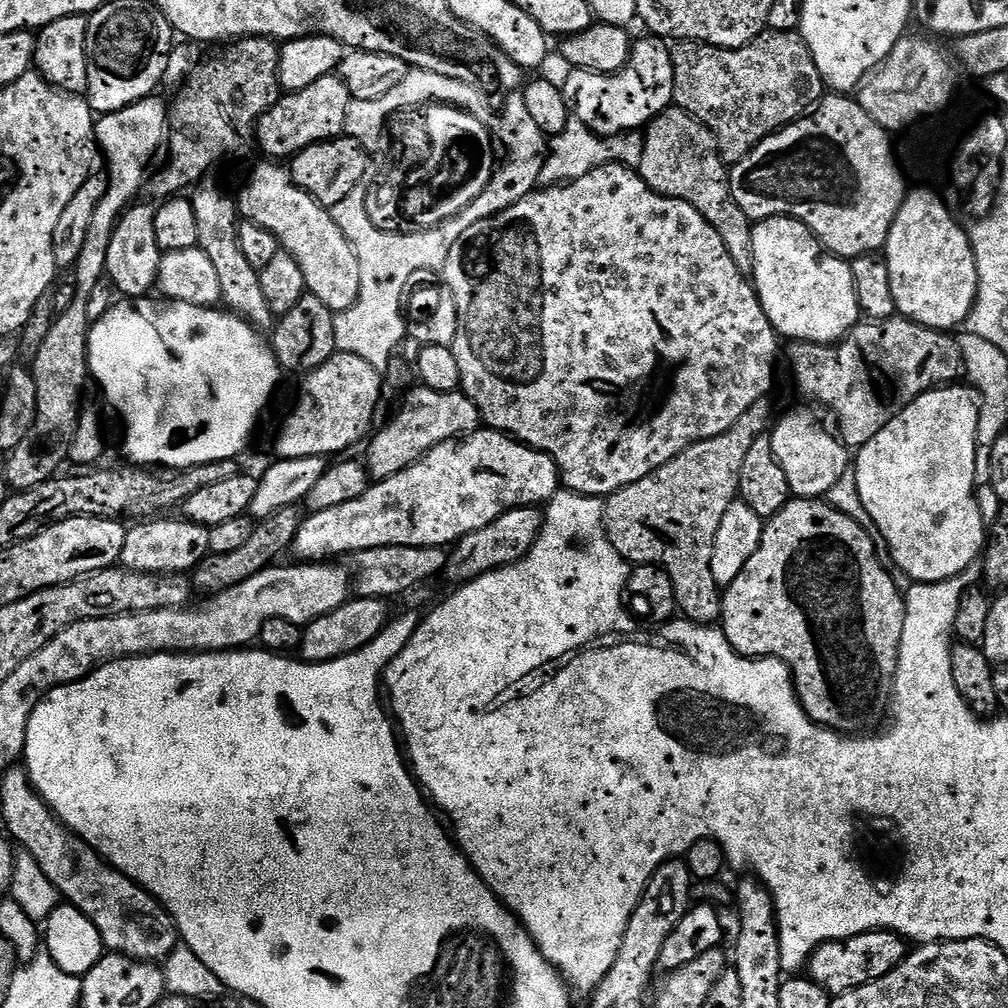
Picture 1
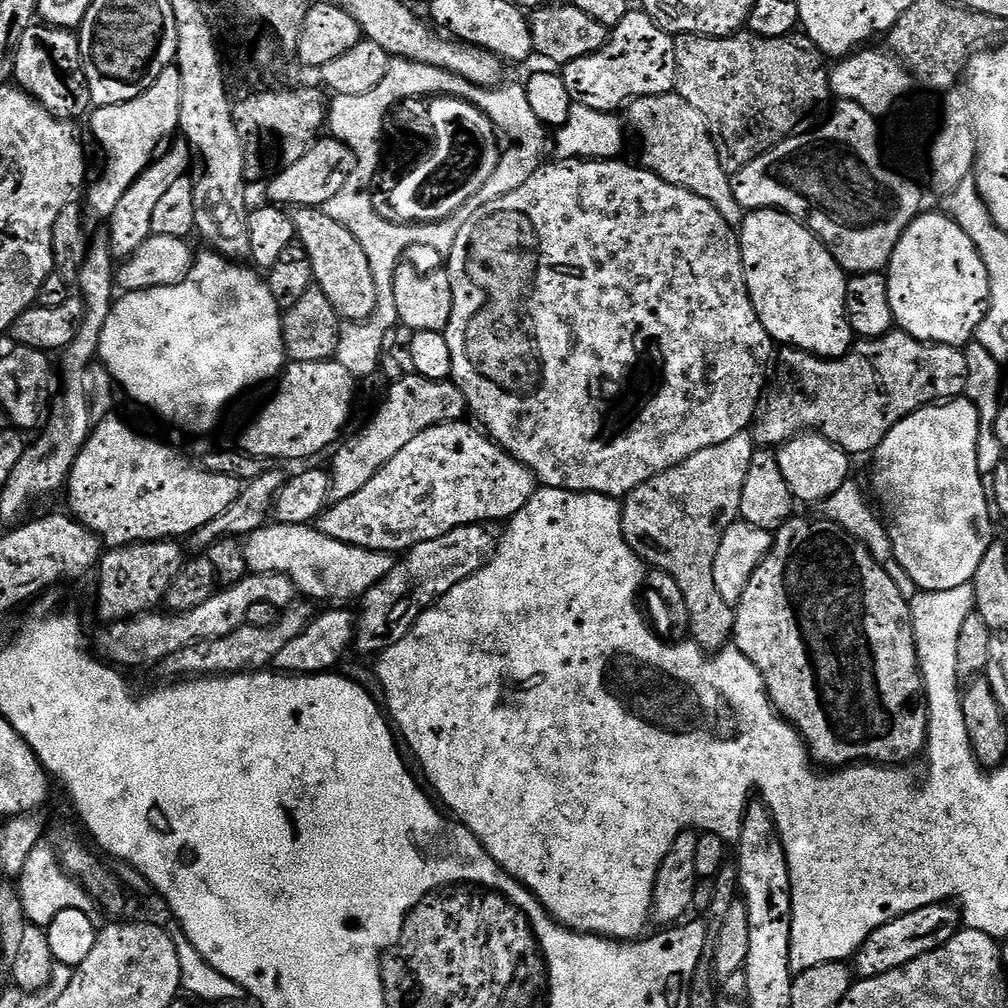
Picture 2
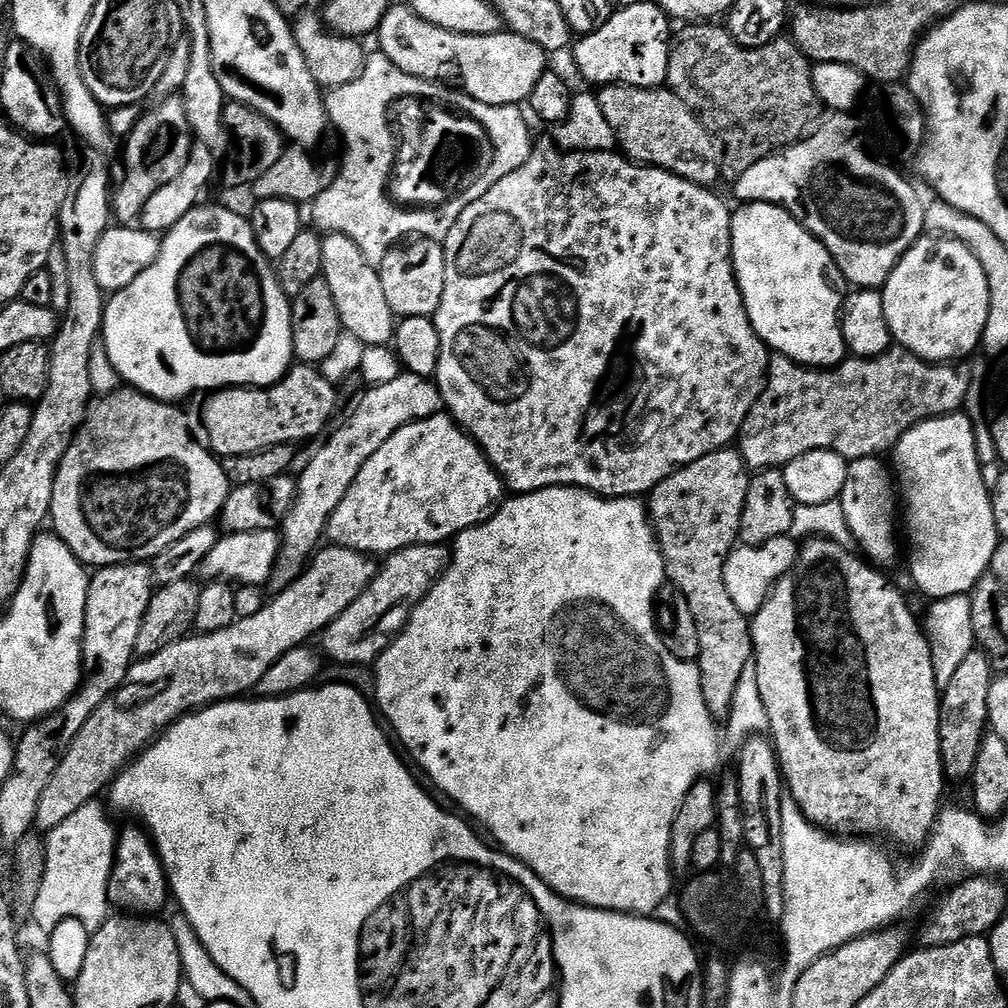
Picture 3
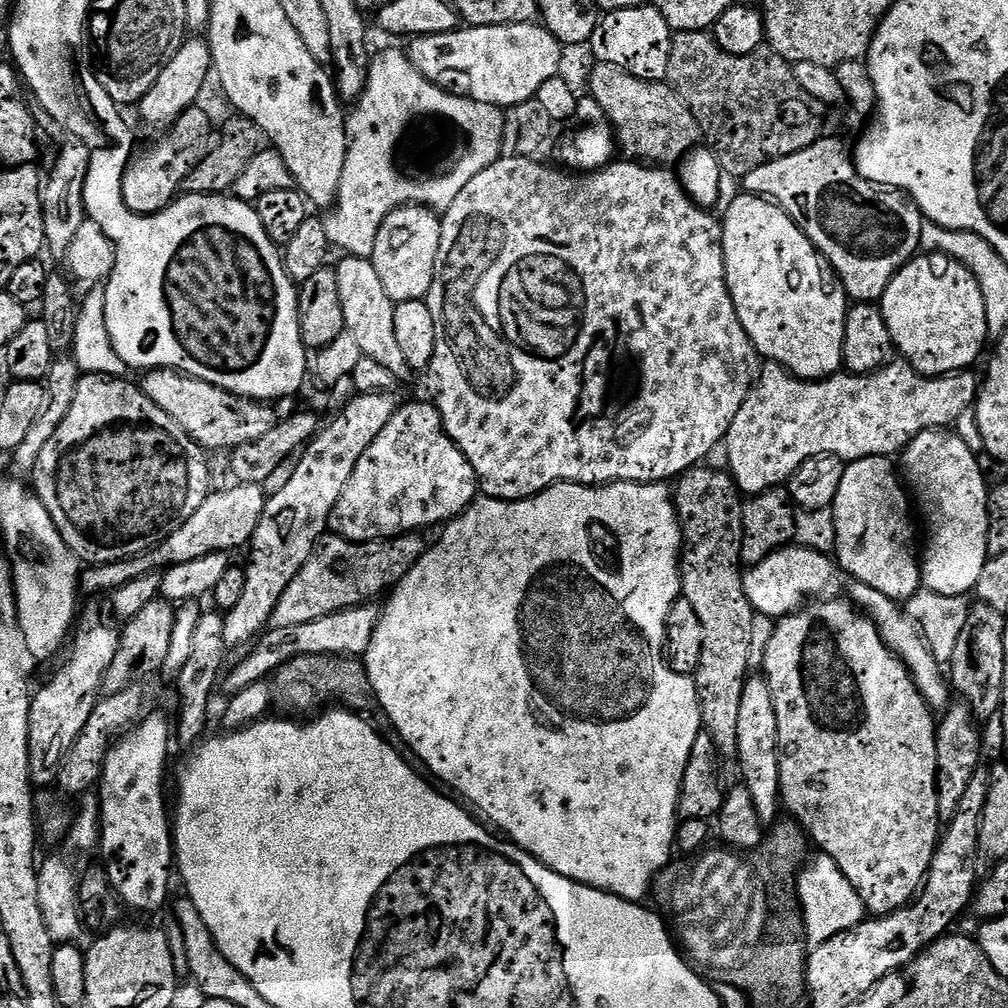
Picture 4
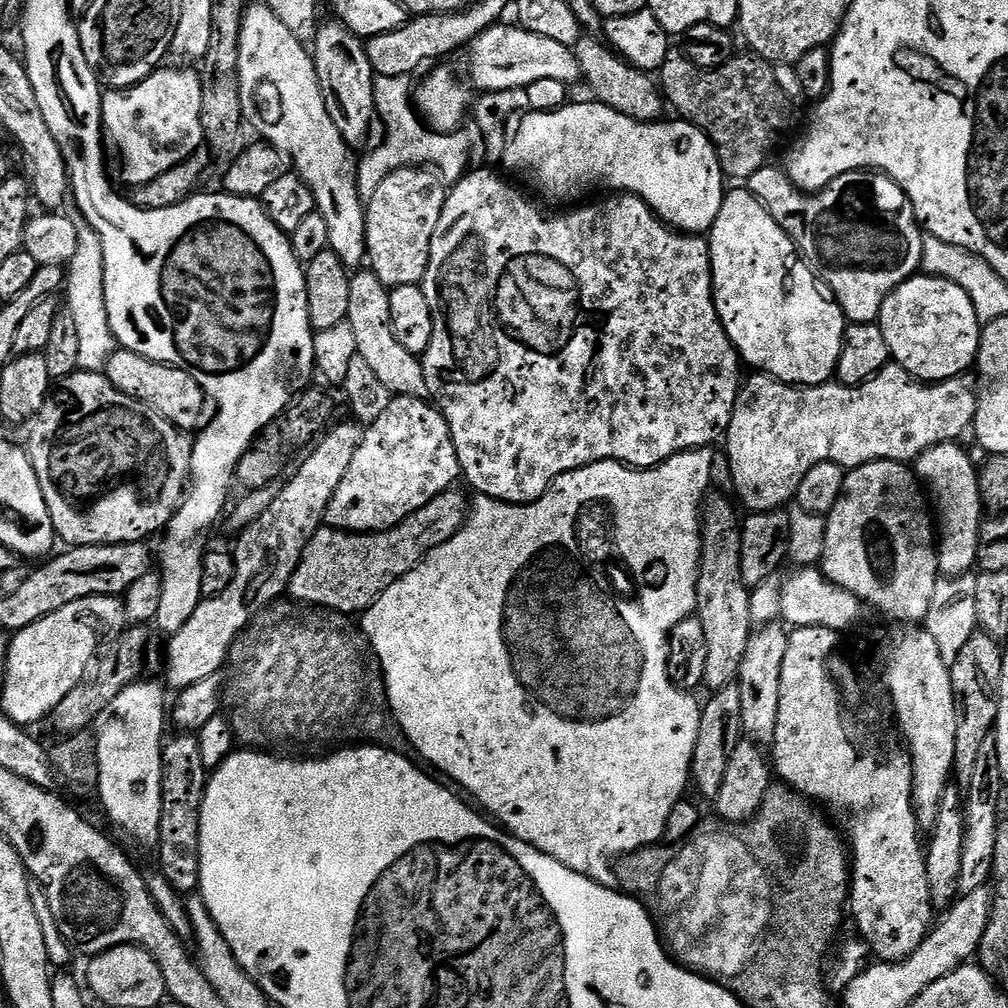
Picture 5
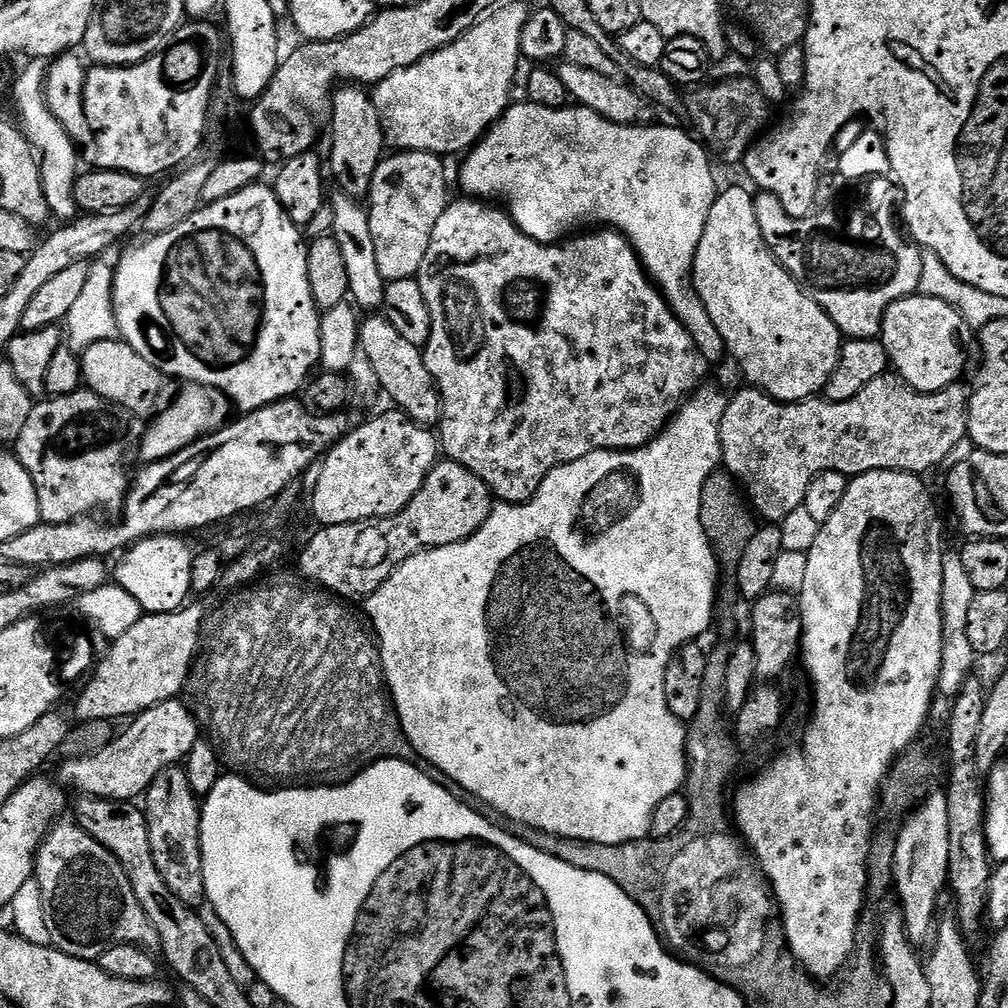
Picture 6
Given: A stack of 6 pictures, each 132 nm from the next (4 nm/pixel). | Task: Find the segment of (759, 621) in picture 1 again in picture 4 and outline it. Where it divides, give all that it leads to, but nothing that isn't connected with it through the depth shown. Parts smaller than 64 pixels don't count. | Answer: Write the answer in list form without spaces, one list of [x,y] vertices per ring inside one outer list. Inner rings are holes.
[[[820,598],[808,602],[789,616],[781,616],[775,621],[776,629],[764,648],[764,669],[762,675],[768,681],[774,710],[778,714],[778,742],[780,743],[780,799],[787,815],[808,833],[809,841],[820,847],[825,856],[834,858],[838,870],[846,874],[856,893],[862,898],[865,909],[873,917],[889,916],[890,913],[906,907],[916,899],[936,853],[936,845],[942,835],[942,821],[938,810],[938,790],[936,789],[936,725],[937,717],[933,709],[922,698],[918,686],[912,681],[908,668],[886,647],[871,616],[859,611],[851,599],[828,600]]]

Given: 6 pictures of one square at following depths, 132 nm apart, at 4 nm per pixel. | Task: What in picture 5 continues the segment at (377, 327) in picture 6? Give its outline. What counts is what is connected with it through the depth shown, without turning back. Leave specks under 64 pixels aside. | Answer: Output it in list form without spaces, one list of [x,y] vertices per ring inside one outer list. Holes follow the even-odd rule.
[[[357,271],[350,282],[350,310],[346,322],[354,330],[357,353],[366,360],[382,386],[386,386],[396,396],[423,397],[428,390],[424,365],[421,357],[410,354],[410,350],[406,350],[406,346],[394,338],[388,293],[389,289],[373,272]]]

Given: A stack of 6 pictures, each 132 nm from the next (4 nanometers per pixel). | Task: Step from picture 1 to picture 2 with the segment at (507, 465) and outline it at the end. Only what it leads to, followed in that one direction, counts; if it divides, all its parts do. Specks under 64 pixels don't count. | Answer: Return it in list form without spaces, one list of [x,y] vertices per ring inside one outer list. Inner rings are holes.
[[[449,422],[422,430],[422,434],[410,438],[410,442],[406,442],[406,446],[402,446],[402,450],[398,450],[398,454],[394,454],[394,458],[358,490],[358,494],[335,501],[319,517],[318,527],[322,534],[350,546],[403,554],[416,544],[430,542],[430,538],[442,538],[457,526],[507,522],[530,502],[537,490],[535,473],[489,439],[479,427],[471,428],[468,422]]]

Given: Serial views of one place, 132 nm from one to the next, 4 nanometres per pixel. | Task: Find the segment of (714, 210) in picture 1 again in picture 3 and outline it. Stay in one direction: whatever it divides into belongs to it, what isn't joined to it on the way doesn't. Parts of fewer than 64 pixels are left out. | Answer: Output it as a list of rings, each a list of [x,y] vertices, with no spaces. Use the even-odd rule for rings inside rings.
[[[610,84],[604,87],[601,87],[598,92],[598,99],[600,101],[600,106],[602,112],[606,116],[606,121],[610,122],[610,126],[613,128],[613,133],[616,136],[616,144],[618,145],[619,151],[623,155],[627,156],[629,160],[645,165],[650,168],[665,168],[668,172],[672,172],[675,176],[681,176],[686,178],[690,182],[695,184],[703,184],[705,186],[715,185],[715,180],[718,181],[722,176],[722,156],[718,151],[718,145],[711,132],[708,131],[708,128],[700,120],[699,116],[692,111],[690,106],[686,106],[686,102],[682,102],[682,98],[678,98],[671,92],[667,87],[661,86],[658,88],[635,88],[629,84]]]

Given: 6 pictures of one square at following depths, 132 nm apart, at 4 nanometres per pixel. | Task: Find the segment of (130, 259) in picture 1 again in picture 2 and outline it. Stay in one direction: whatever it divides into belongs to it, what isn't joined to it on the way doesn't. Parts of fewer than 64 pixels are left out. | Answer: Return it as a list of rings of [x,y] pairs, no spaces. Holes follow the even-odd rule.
[[[182,138],[177,140],[168,154],[161,153],[151,166],[136,179],[134,186],[123,195],[121,201],[115,206],[114,214],[108,218],[111,230],[108,234],[108,241],[113,257],[120,260],[131,257],[152,235],[155,207],[158,206],[158,202],[170,190],[170,187],[183,179],[182,174],[187,170],[190,158],[192,159],[192,151],[186,140]]]

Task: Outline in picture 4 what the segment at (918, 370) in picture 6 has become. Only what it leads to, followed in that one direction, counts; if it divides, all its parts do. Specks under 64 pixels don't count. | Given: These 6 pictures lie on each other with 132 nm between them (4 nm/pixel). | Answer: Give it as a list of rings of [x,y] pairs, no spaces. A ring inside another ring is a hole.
[[[920,254],[908,261],[904,269],[890,282],[878,301],[880,312],[890,326],[890,338],[899,353],[923,376],[944,376],[948,372],[962,372],[973,367],[984,343],[989,343],[986,303],[975,274],[962,261],[941,254]]]

